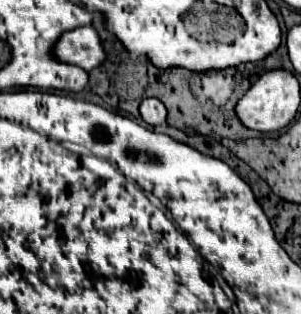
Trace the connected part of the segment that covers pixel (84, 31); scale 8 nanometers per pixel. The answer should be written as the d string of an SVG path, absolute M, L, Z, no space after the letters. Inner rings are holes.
M77 27L63 33L51 53L57 61L73 63L85 71L99 67L105 59L99 35L93 27Z

